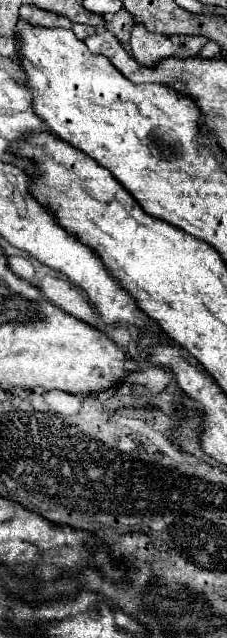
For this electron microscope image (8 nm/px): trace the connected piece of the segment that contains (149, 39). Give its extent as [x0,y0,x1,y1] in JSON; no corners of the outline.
[131,24,205,66]

